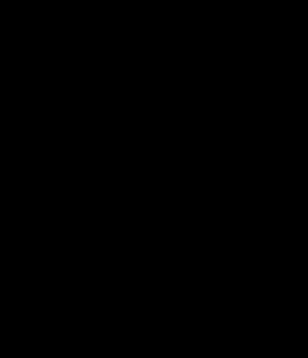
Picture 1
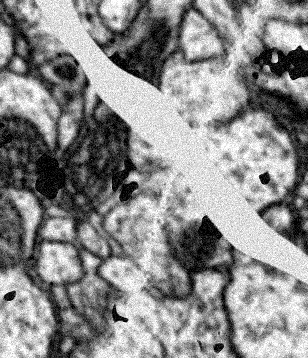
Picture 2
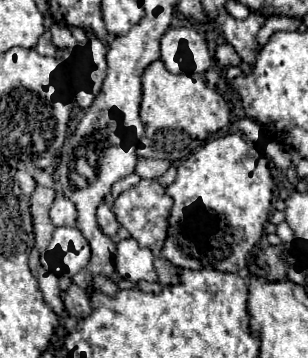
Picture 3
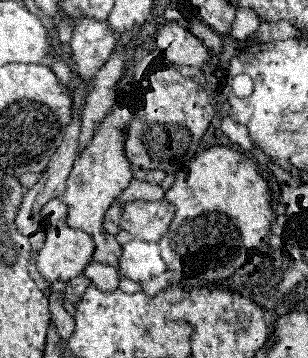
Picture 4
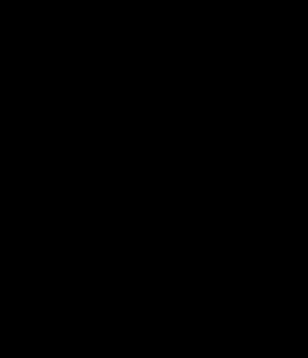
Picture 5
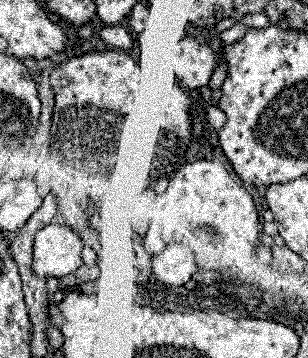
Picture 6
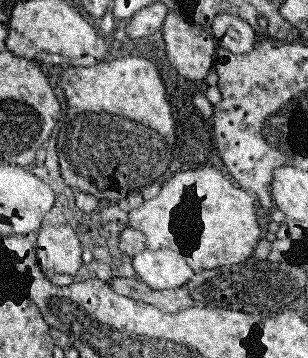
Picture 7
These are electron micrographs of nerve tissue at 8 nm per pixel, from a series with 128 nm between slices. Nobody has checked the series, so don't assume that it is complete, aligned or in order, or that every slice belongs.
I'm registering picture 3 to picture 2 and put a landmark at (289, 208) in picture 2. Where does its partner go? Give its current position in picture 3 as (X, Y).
(269, 234)

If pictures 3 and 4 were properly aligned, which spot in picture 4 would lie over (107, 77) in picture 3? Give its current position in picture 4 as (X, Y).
(112, 73)

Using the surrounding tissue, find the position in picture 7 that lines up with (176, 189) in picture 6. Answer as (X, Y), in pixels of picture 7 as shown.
(172, 193)

